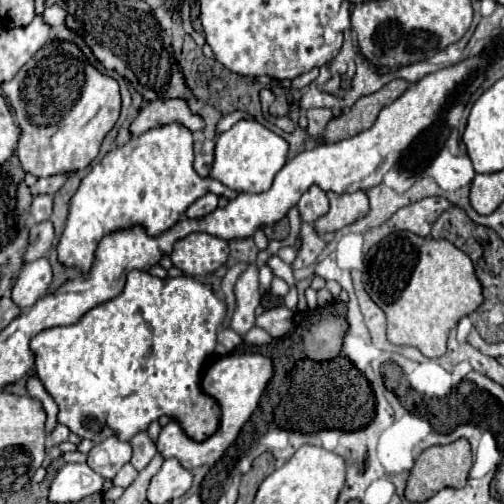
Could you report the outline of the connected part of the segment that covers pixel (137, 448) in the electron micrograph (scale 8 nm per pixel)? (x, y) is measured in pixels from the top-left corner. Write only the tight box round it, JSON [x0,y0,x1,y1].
[131,431,157,471]

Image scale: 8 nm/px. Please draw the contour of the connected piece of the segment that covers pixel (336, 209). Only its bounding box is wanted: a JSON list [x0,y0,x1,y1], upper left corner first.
[315,191,369,235]

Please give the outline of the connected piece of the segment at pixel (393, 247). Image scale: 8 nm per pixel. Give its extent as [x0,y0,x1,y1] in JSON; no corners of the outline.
[365,231,483,357]

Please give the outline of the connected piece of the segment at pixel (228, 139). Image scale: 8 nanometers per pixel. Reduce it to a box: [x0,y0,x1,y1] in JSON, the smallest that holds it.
[211,121,287,193]

